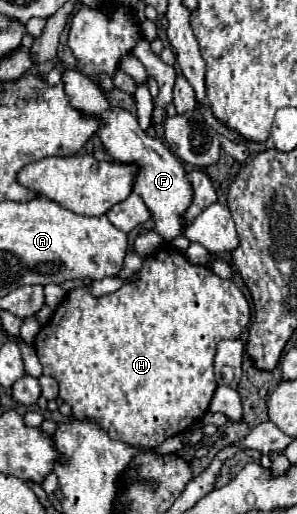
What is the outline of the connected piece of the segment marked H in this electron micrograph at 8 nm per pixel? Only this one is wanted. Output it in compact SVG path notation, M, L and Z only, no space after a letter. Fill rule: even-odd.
M165 243L155 255L147 257L147 261L143 263L143 267L139 271L139 279L135 283L123 285L119 291L103 295L103 297L93 297L83 287L77 287L77 289L69 291L67 297L63 299L63 303L57 307L53 319L35 337L35 351L37 351L39 361L43 365L43 375L49 375L49 377L57 379L59 397L73 407L73 417L77 417L77 419L93 417L109 433L111 439L123 441L123 443L133 445L133 447L153 449L153 447L161 445L165 439L185 433L189 427L193 427L195 423L199 423L203 419L203 415L207 413L209 403L213 399L213 393L217 389L217 381L215 381L215 373L213 373L215 345L221 339L237 339L241 335L241 329L249 323L249 317L251 317L249 303L247 303L245 295L235 287L233 281L223 279L223 277L215 275L213 271L207 271L203 265L191 265L183 257L183 253L179 253L169 243Z

